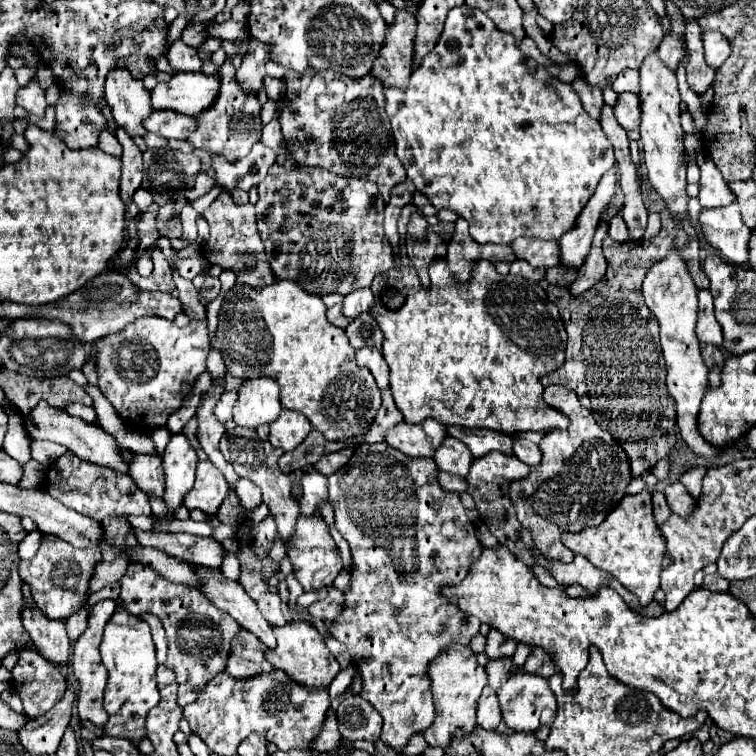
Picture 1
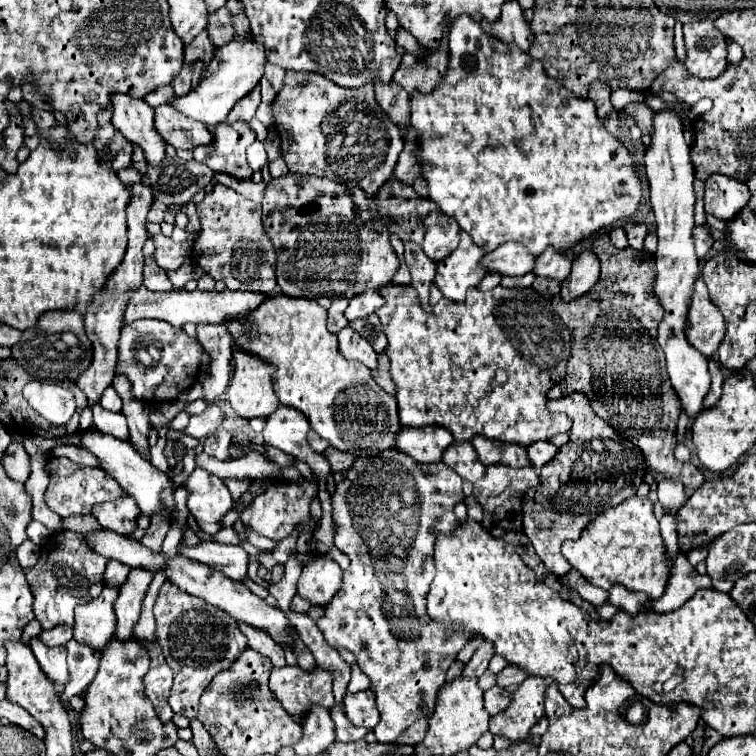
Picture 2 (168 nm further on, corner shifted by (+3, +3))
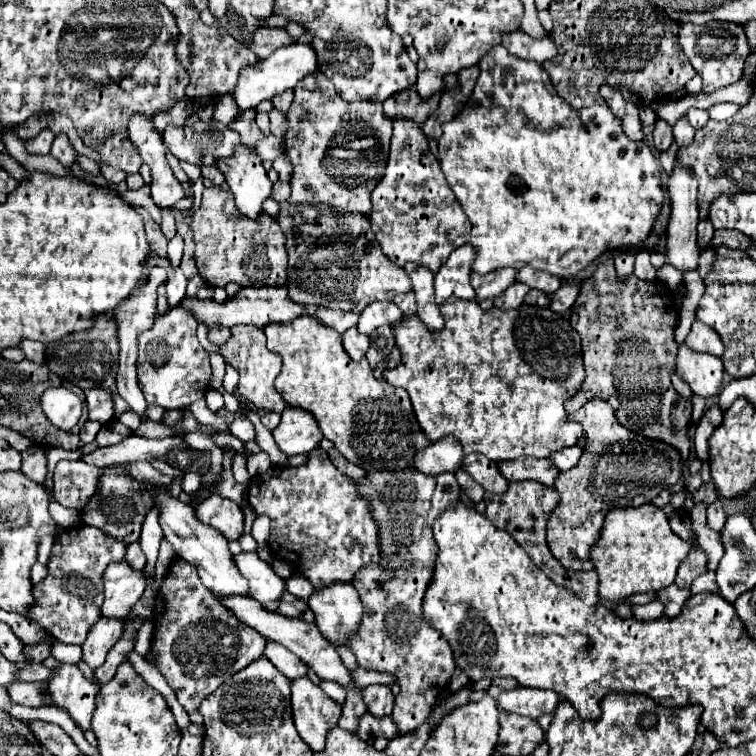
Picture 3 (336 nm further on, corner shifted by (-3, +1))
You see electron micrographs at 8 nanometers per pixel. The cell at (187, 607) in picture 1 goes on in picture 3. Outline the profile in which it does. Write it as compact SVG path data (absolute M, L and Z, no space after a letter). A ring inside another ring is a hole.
M182 558L174 560L174 564L168 570L166 582L162 586L162 600L164 600L164 610L162 614L156 616L156 628L152 634L152 650L156 652L156 664L162 676L166 678L168 686L176 692L178 702L184 706L186 712L198 710L202 700L210 696L220 684L224 684L228 678L232 678L236 672L246 668L250 662L262 656L264 650L264 638L252 630L250 626L238 622L230 610L222 608L222 604L202 586L202 580L198 578L194 566L188 562L182 562Z

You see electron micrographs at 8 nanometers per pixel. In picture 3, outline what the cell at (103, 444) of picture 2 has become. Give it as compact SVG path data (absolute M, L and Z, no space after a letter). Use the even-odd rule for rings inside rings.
M144 482L144 486L150 492L150 496L154 500L154 506L160 512L160 526L164 530L164 538L174 546L176 554L182 560L186 560L188 564L192 564L198 570L198 576L202 578L204 586L208 590L212 590L214 594L220 594L220 596L248 594L246 580L240 576L238 568L234 566L232 554L228 550L228 540L216 528L200 522L196 512L194 512L194 506L184 504L182 500L172 496L166 486L156 486L156 484L150 484L150 482Z

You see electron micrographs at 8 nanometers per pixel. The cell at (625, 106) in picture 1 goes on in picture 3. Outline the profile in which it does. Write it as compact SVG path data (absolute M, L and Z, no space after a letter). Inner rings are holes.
M658 120L658 122L656 122L652 136L654 136L654 146L656 146L658 152L668 150L670 144L672 144L672 140L674 140L674 138L672 138L672 126L670 126L666 120Z

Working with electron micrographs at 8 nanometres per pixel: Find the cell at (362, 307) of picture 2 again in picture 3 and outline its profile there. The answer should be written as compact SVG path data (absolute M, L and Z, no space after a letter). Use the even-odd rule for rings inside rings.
M372 302L362 310L358 320L358 330L362 334L372 334L378 326L392 324L400 318L402 318L402 312L394 302Z

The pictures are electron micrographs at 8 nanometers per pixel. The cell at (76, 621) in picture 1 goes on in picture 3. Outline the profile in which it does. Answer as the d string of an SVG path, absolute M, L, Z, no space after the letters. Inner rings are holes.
M42 640L38 644L32 644L32 646L26 646L26 654L34 662L44 662L46 658L50 658L52 656L50 650L52 650L52 642L46 642L46 640Z

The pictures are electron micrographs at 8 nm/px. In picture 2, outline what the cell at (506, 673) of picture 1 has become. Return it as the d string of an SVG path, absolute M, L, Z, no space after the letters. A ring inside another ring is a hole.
M528 676L520 684L518 692L514 692L512 704L490 718L490 732L494 736L508 738L510 742L524 740L530 734L530 728L544 716L544 696L544 678Z

